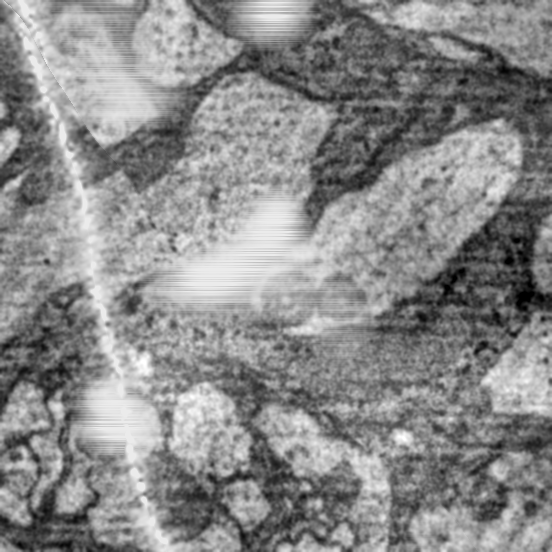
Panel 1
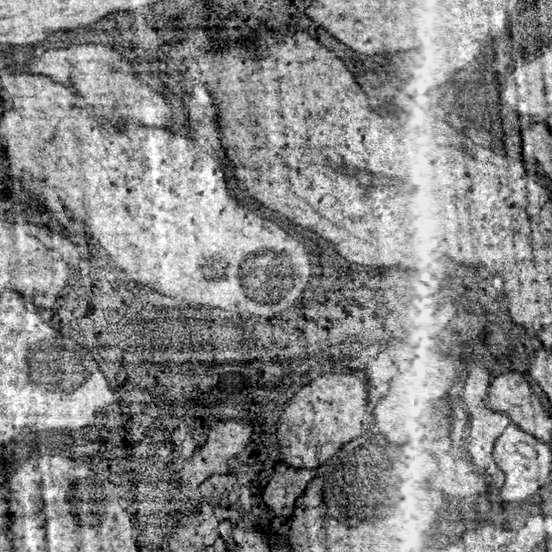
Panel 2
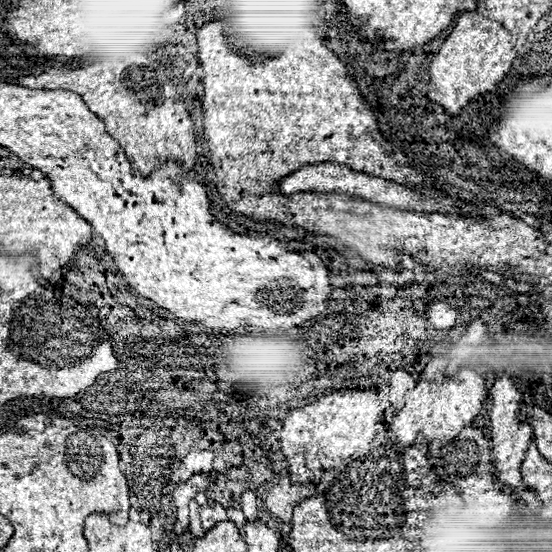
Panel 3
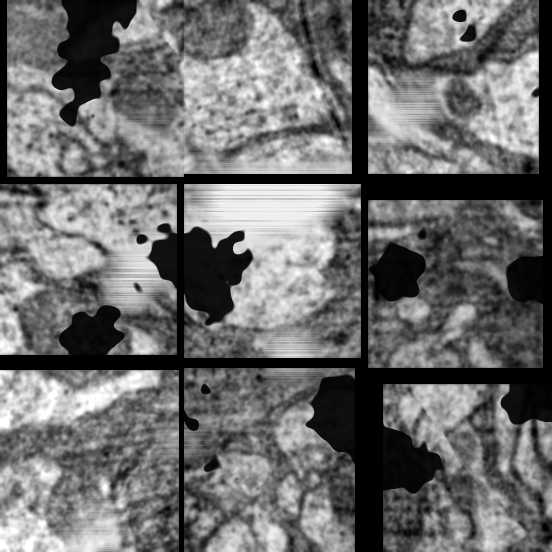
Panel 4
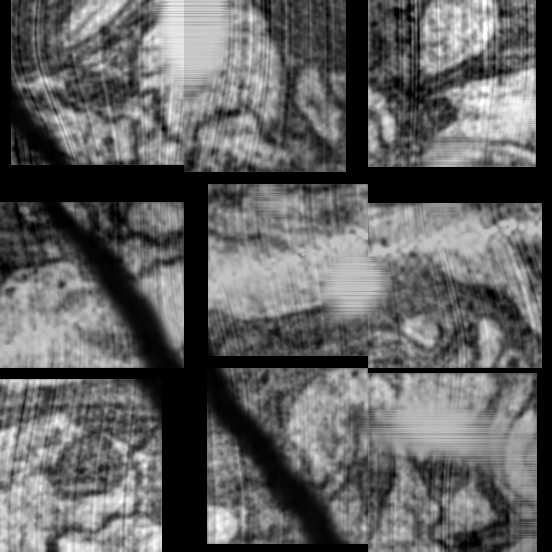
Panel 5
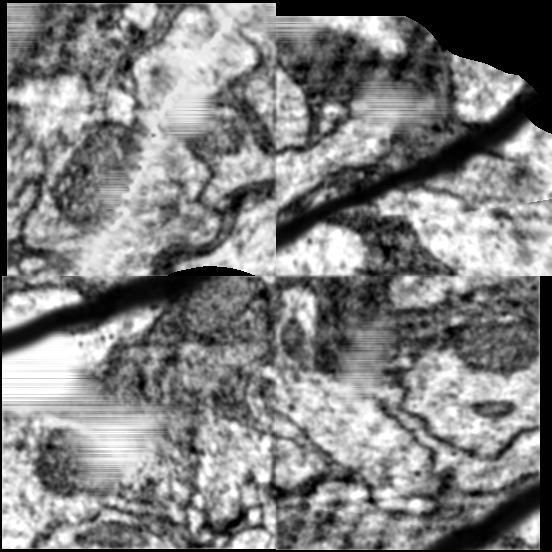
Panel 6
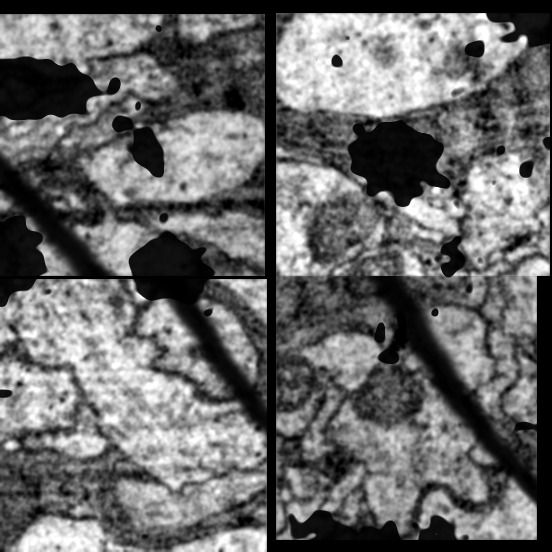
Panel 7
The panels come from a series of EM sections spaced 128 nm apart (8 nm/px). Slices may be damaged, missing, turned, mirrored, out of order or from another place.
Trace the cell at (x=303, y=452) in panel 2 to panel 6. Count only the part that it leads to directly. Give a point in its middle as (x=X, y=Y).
(x=25, y=120)

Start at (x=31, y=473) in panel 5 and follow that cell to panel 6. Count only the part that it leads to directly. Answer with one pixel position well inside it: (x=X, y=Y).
(x=16, y=469)

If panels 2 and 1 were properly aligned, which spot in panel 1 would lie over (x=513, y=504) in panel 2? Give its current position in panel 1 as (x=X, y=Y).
(x=15, y=515)

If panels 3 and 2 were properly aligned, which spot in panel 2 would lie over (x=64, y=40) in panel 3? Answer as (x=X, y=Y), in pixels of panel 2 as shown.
(x=44, y=13)

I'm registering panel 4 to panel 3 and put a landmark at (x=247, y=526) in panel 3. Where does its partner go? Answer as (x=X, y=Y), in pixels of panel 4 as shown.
(x=253, y=526)

